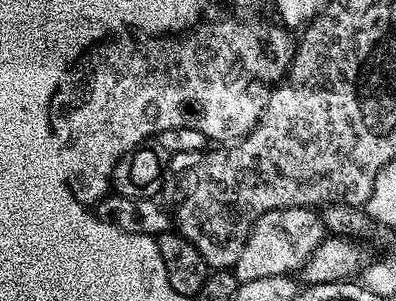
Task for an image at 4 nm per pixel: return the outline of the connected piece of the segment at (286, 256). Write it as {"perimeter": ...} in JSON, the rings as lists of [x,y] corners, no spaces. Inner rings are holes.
{"perimeter":[[[295,206],[285,210],[266,212],[252,225],[250,236],[242,248],[242,256],[238,256],[234,271],[239,283],[262,280],[266,276],[285,276],[289,272],[299,271],[300,267],[310,260],[310,256],[326,237],[323,217],[315,209],[306,206]]]}

